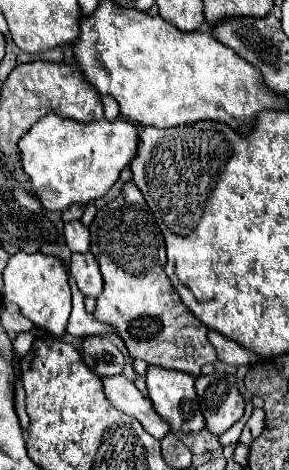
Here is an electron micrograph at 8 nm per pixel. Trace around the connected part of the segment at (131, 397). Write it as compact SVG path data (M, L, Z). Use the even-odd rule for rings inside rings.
M113 375L113 377L99 377L105 389L105 395L109 397L111 405L121 409L123 413L135 417L141 421L145 431L153 435L155 439L161 439L169 425L153 411L151 403L141 395L141 391L135 387L133 381L129 381L125 375Z

